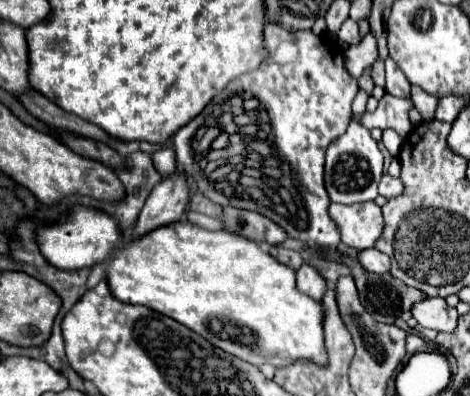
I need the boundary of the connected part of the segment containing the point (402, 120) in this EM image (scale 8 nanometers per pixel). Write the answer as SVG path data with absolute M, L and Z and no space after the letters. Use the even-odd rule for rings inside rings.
M389 93L379 99L379 105L373 113L365 112L360 118L360 123L369 130L373 128L393 129L403 139L413 131L413 125L409 121L409 111L413 103L411 99L393 97Z

